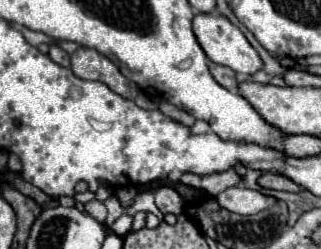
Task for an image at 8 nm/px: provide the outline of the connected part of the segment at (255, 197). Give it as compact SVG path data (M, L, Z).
M234 186L234 188L228 188L224 192L220 192L216 196L218 204L230 212L236 212L236 214L244 214L244 216L250 216L250 214L258 214L266 208L270 208L276 200L270 198L270 196L264 196L256 190L248 190L244 186Z

